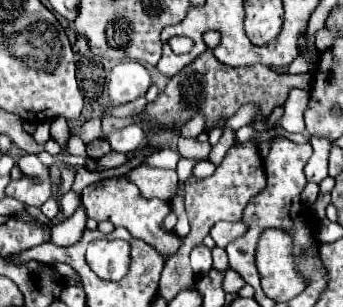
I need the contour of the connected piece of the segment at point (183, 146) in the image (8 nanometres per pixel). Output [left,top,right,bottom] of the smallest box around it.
[179,137,211,159]

